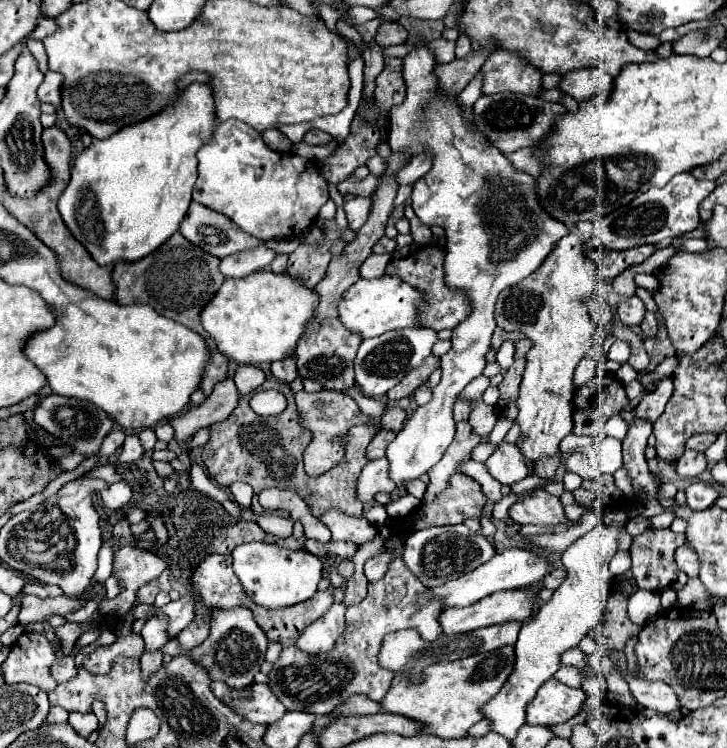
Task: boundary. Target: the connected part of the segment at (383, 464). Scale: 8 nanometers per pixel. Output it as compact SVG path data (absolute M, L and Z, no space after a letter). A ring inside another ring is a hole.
M383 457L369 461L357 479L357 499L365 507L371 507L375 503L377 493L393 493L393 491L395 487L393 483L389 483L387 477L387 459Z

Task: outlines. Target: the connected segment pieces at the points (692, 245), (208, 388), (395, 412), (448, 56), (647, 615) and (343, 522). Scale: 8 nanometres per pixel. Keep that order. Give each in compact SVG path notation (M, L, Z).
M703 237L703 239L687 239L685 243L683 243L683 247L681 247L681 251L697 251L697 253L701 253L701 251L709 251L711 247L709 247L709 243L707 243L707 239Z
M211 347L211 355L213 355L213 361L209 361L209 367L207 367L207 371L205 371L205 379L201 381L201 391L203 391L205 395L211 395L215 383L223 381L223 379L227 377L227 371L229 371L229 369L227 369L229 359L225 359L225 355L223 355L219 349L213 351L213 347Z
M385 407L383 411L383 417L381 417L381 427L385 431L393 431L393 433L399 433L405 425L405 419L407 419L407 413L399 407Z
M435 39L429 43L429 49L435 51L437 63L451 63L455 59L455 41Z
M639 589L635 595L629 597L627 613L629 613L629 619L631 619L635 625L641 625L641 627L643 627L645 623L651 623L651 621L657 619L659 613L661 613L659 593Z
M327 511L319 517L331 531L333 541L353 541L355 545L363 545L373 541L379 531L367 519L349 519L341 515L341 511Z

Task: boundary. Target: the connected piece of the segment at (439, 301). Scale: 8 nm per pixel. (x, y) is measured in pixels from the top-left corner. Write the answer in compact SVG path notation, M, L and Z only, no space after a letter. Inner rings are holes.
M437 243L433 245L425 245L425 247L419 247L415 249L411 255L407 255L405 259L393 259L387 267L385 273L389 275L399 275L401 279L405 279L409 285L417 287L419 291L423 291L429 299L429 303L425 303L425 327L433 327L433 321L439 319L439 327L437 331L441 329L453 329L457 327L457 323L465 321L471 313L471 301L467 297L465 291L459 291L459 289L451 289L449 285L445 285L445 269L443 269L443 261L445 261L445 249Z

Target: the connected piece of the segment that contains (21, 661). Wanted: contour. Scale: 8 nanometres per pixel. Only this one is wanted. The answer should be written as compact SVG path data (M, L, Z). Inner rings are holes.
M25 631L21 635L25 641L17 641L11 645L9 657L3 663L3 679L5 683L31 683L39 685L43 691L55 689L55 679L49 669L57 659L57 647L37 631Z

